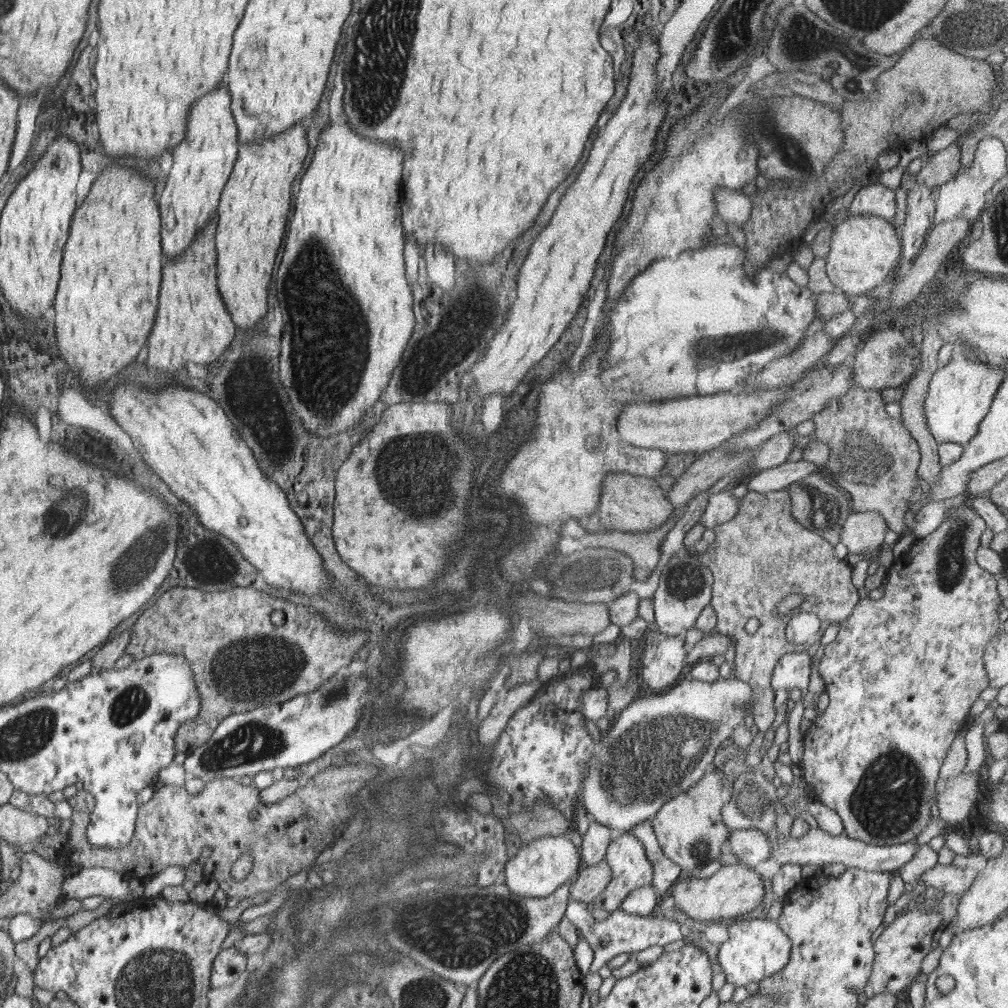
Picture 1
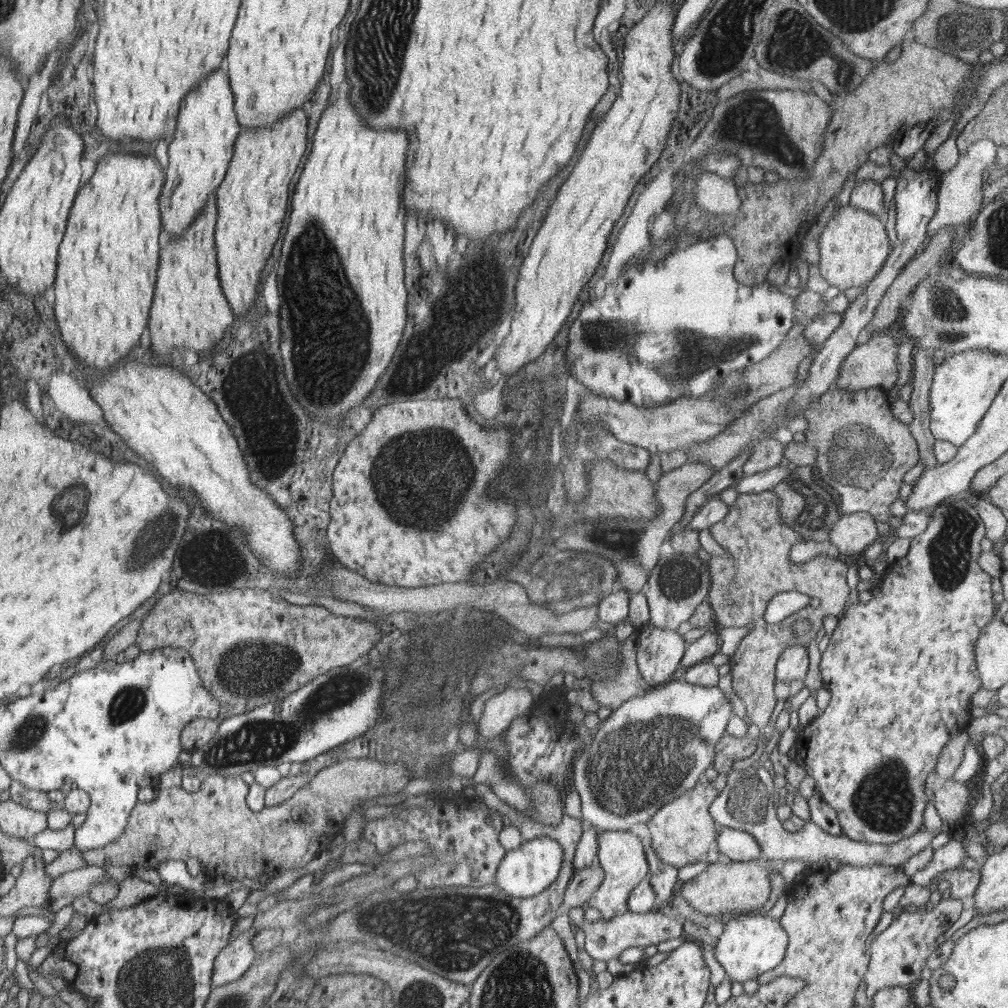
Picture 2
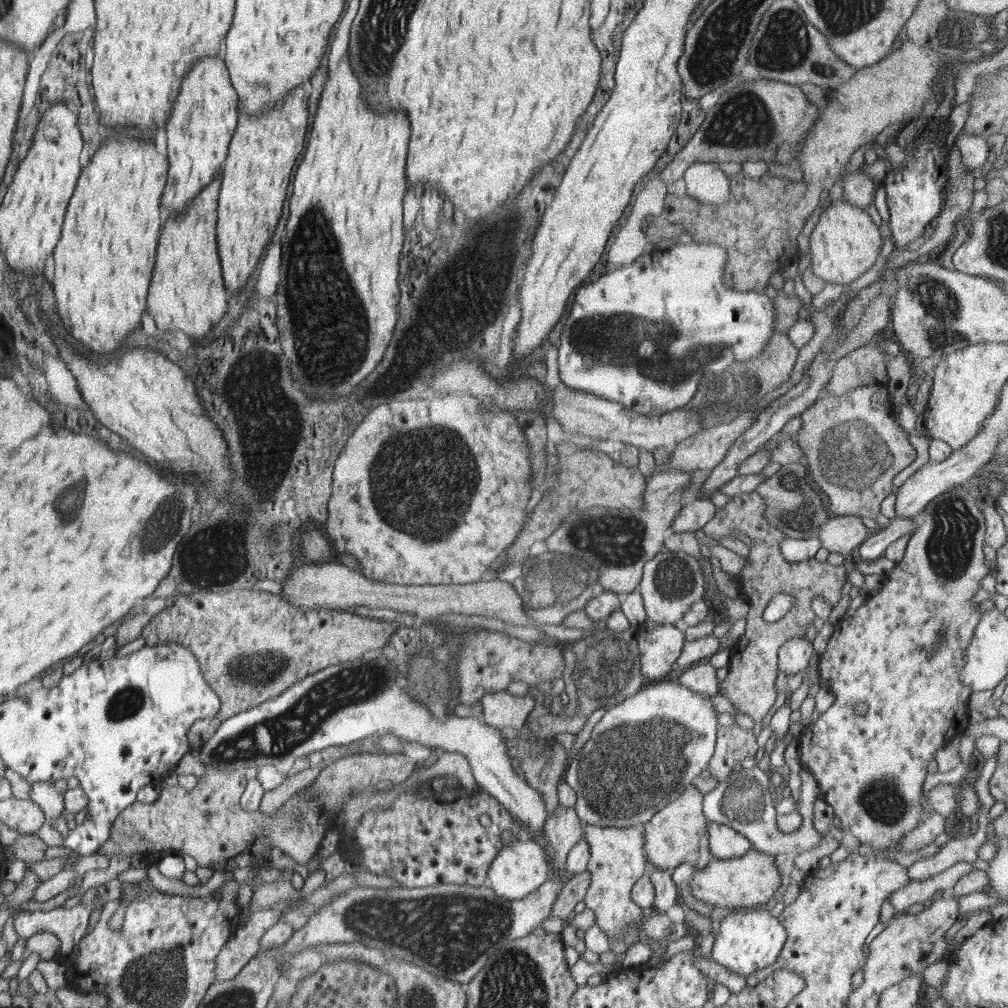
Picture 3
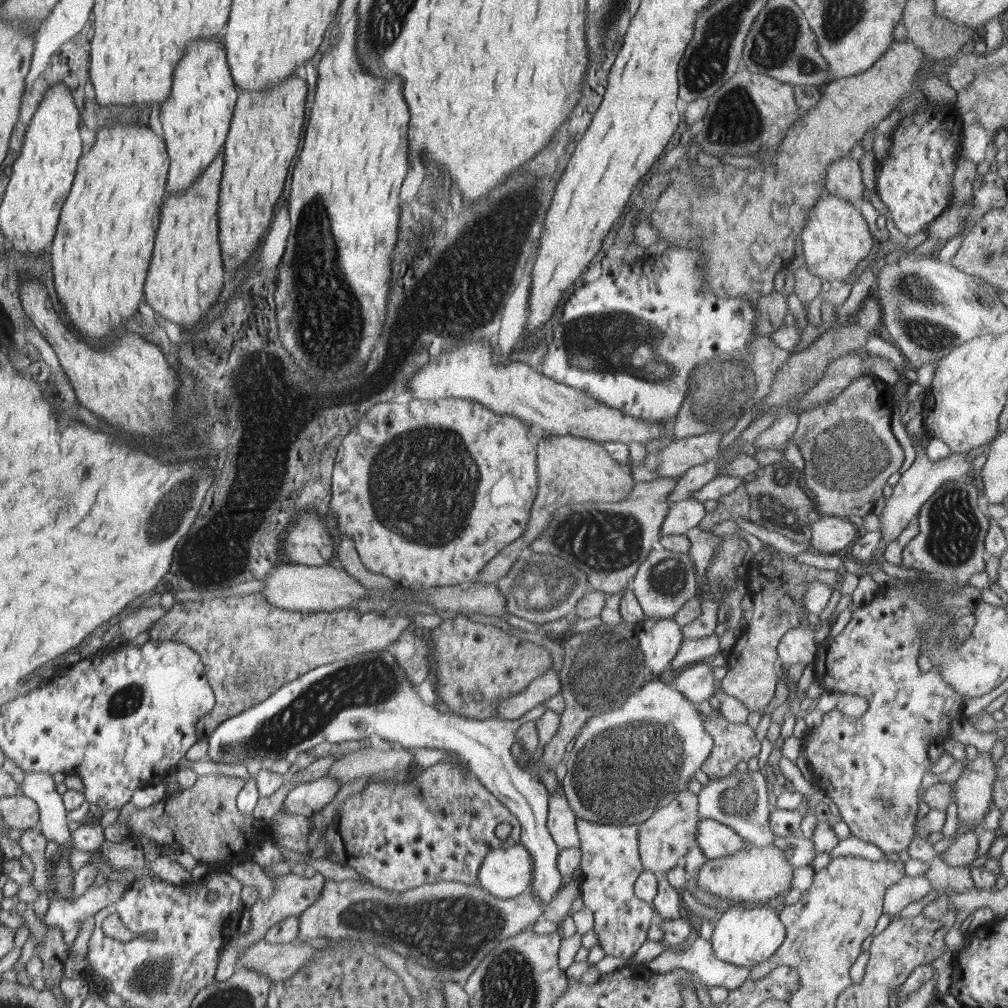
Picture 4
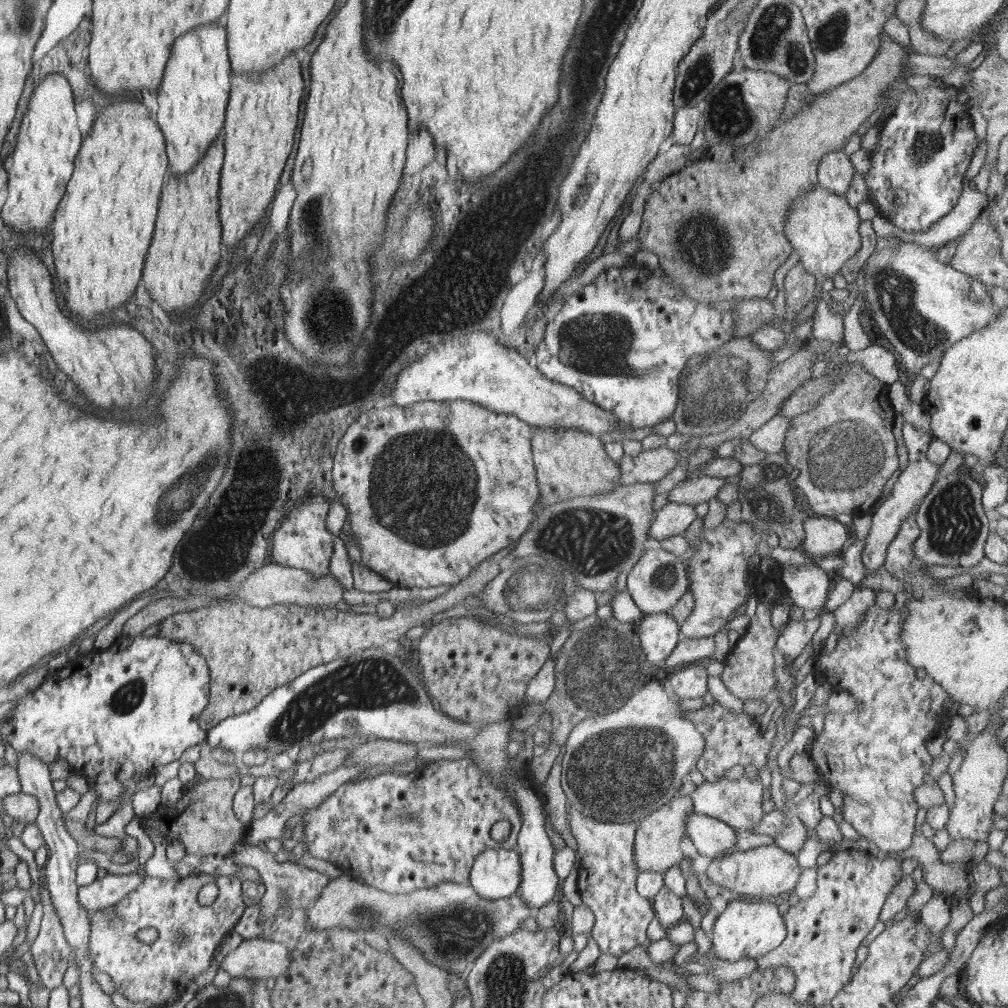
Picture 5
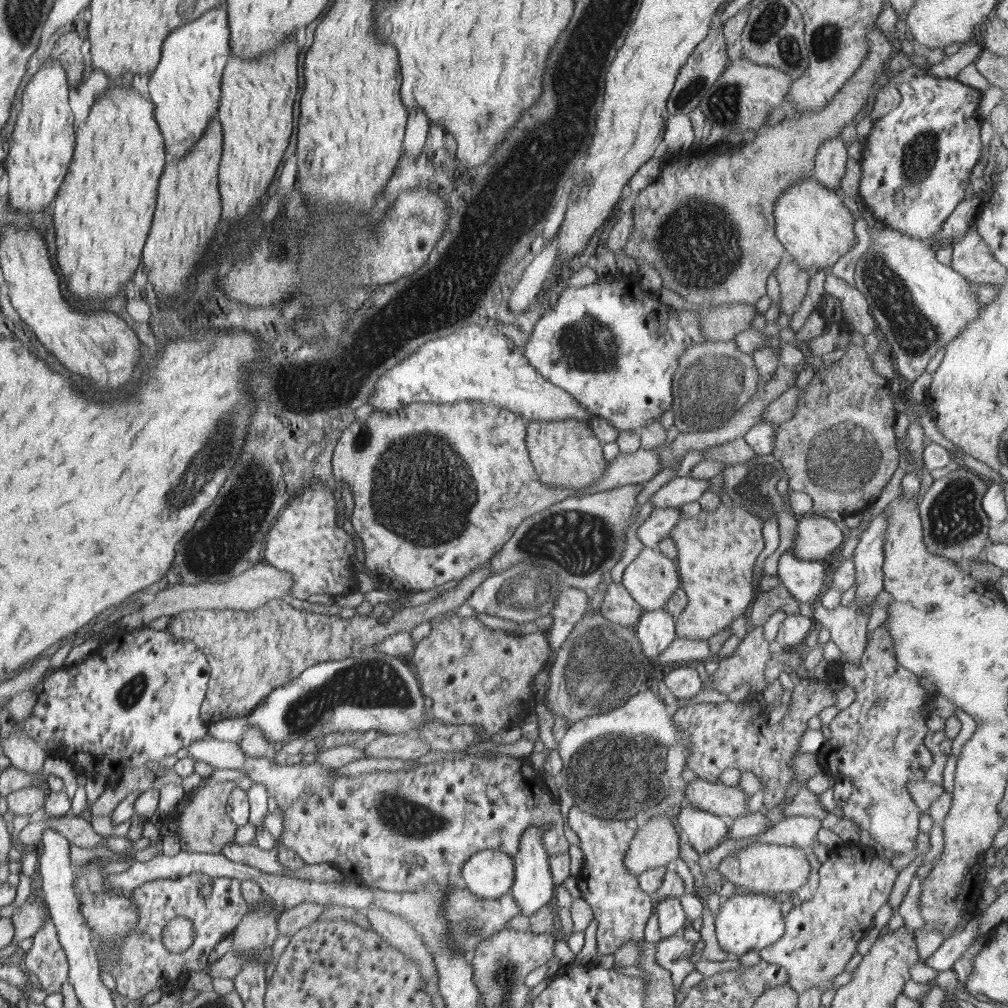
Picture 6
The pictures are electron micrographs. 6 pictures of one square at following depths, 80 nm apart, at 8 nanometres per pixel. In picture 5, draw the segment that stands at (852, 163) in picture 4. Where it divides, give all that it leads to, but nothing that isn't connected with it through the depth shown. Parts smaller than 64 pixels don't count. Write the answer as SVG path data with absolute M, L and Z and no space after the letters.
M844 149L833 150L822 157L818 167L817 182L833 194L845 196L854 172L854 166L850 157L844 153Z

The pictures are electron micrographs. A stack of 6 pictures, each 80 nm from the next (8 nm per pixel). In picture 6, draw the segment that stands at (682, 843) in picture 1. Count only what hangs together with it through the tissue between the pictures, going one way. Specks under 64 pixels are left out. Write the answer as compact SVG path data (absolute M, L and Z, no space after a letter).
M653 816L635 832L623 863L635 877L654 867L672 866L679 857L678 840L672 816Z

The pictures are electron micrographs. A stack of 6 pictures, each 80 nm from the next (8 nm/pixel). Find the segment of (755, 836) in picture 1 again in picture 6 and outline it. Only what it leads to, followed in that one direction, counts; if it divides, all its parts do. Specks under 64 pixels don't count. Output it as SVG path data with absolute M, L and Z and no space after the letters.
M683 803L677 816L682 832L686 832L694 849L702 855L727 840L730 824L707 810Z

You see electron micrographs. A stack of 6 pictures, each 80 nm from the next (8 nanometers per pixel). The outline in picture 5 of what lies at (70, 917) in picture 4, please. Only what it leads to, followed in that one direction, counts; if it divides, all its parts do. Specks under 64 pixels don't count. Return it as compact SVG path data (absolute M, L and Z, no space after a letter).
M136 871L126 875L107 873L102 880L80 887L77 892L79 903L91 915L101 909L116 906L132 889L138 889L145 872Z

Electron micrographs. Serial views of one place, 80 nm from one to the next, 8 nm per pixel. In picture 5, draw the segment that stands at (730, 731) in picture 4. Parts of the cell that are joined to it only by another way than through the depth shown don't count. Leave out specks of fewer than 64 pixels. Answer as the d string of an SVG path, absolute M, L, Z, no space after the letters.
M715 702L702 709L682 711L682 715L693 722L701 738L704 739L705 748L694 767L703 774L706 781L721 779L726 770L738 764L744 767L752 764L758 770L767 765L768 754L776 742L774 740L771 743L766 742L758 723L746 713L738 715L730 713L726 707Z

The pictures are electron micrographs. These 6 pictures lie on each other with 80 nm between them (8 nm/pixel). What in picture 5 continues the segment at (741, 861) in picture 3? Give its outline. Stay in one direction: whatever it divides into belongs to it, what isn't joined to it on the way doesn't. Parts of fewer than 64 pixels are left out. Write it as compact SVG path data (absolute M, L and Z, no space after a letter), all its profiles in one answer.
M767 844L746 851L736 851L715 857L705 872L705 884L717 884L736 894L754 899L775 899L777 895L794 893L794 887L802 872L797 855L786 852L776 844Z

